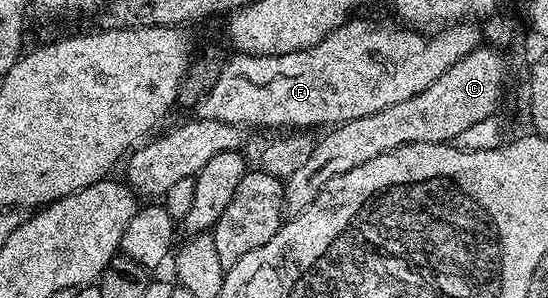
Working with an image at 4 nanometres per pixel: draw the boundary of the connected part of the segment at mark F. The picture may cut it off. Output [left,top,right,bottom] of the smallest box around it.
[197,20,482,127]

